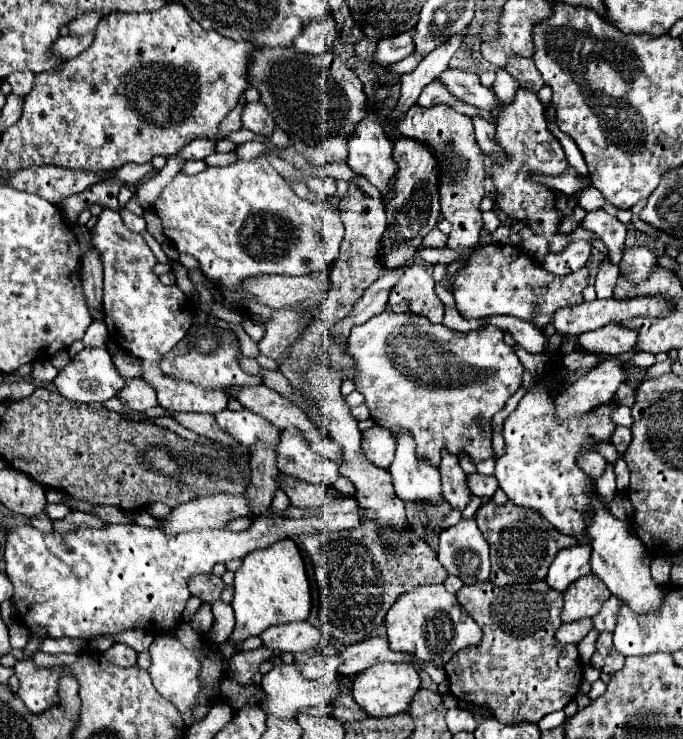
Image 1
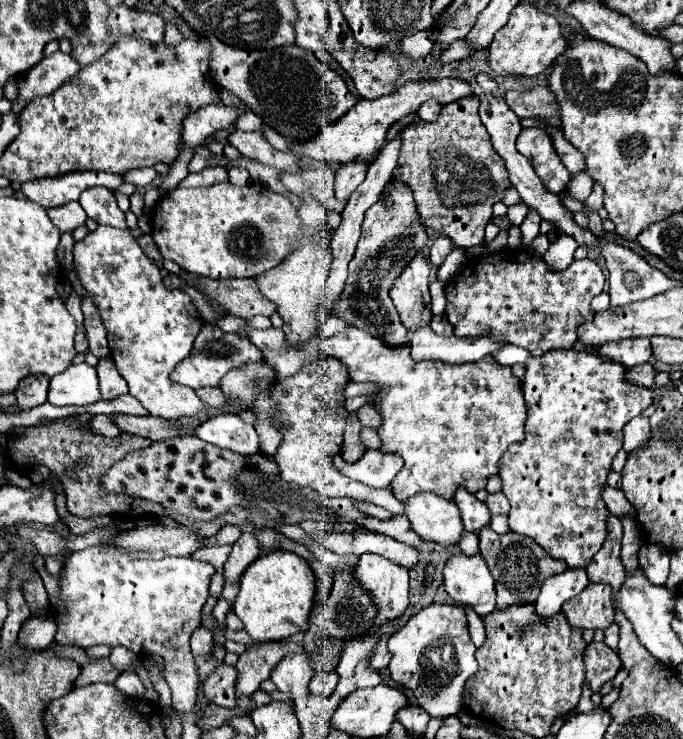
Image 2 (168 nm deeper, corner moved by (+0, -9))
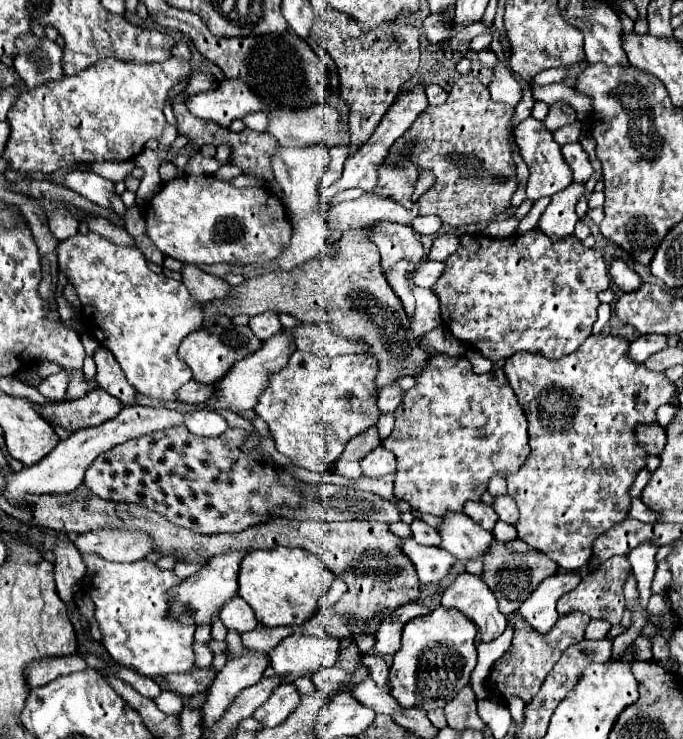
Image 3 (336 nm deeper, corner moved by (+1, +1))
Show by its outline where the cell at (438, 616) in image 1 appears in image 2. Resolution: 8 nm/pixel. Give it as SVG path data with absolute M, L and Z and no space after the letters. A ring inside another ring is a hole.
M429 604L413 614L407 624L389 638L389 672L397 684L413 690L419 706L433 718L455 716L461 710L465 680L477 672L475 650L461 606Z

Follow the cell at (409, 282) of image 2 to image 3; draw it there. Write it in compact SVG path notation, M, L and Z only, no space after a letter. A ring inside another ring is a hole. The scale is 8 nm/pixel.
M378 220L372 222L368 228L370 228L368 240L376 244L384 270L392 268L398 260L408 260L418 264L424 258L424 248L410 226Z

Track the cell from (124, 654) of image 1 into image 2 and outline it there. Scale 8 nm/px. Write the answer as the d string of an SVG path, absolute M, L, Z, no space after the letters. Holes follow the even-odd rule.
M101 658L101 660L95 660L81 668L81 674L77 676L75 686L85 686L85 684L93 684L93 682L113 684L119 678L119 674L121 672L109 662L109 658Z

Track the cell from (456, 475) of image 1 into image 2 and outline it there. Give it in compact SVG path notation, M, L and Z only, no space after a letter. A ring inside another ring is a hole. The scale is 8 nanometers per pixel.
M463 486L457 488L455 496L453 496L453 502L457 504L457 508L461 510L461 516L463 516L463 524L467 530L471 532L479 532L483 526L489 524L491 520L491 512L487 510L487 506L483 502L479 502L475 498L475 494L467 492Z

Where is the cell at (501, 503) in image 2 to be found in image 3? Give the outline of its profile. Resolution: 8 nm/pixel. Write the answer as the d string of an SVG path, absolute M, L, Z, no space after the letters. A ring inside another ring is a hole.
M498 496L492 508L496 510L496 514L500 516L502 522L508 522L508 524L518 522L518 506L516 506L516 502L512 502L510 496Z

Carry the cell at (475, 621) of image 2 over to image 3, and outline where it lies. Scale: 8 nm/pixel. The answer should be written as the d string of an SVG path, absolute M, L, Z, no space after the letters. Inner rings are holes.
M508 622L503 634L492 642L479 642L477 645L478 661L474 668L470 684L478 700L487 698L488 688L486 687L487 677L491 668L504 652L510 647L512 638L514 638L514 624Z

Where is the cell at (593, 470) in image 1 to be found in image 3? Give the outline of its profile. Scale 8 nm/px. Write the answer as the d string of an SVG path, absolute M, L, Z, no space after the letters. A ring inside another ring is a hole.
M634 498L632 500L632 508L630 508L628 516L630 518L636 518L640 522L656 522L658 520L658 516L652 514L652 510L648 506L644 506L644 502L640 498Z

